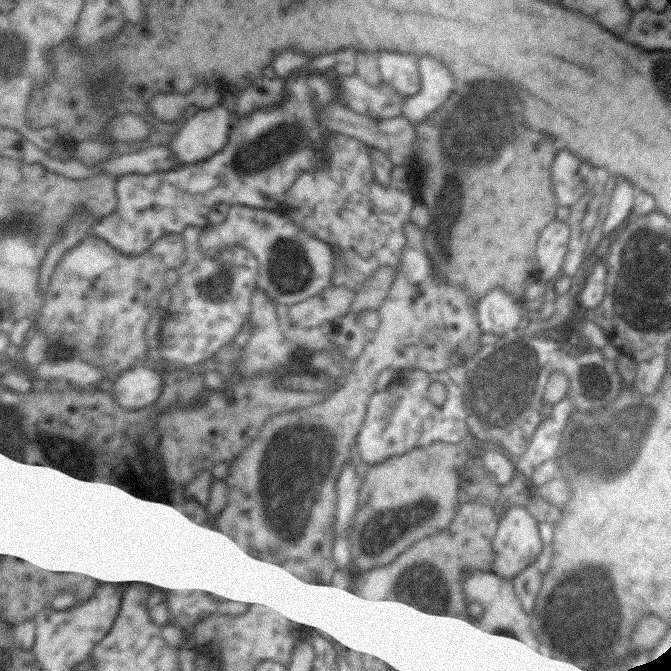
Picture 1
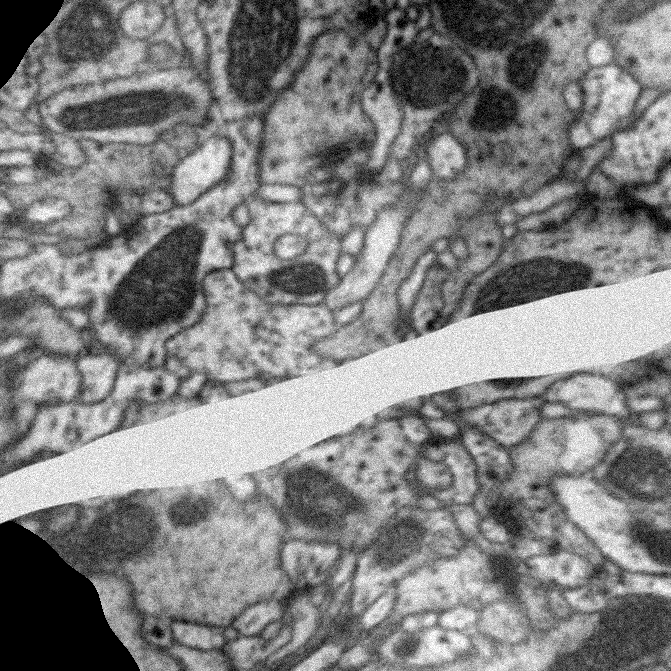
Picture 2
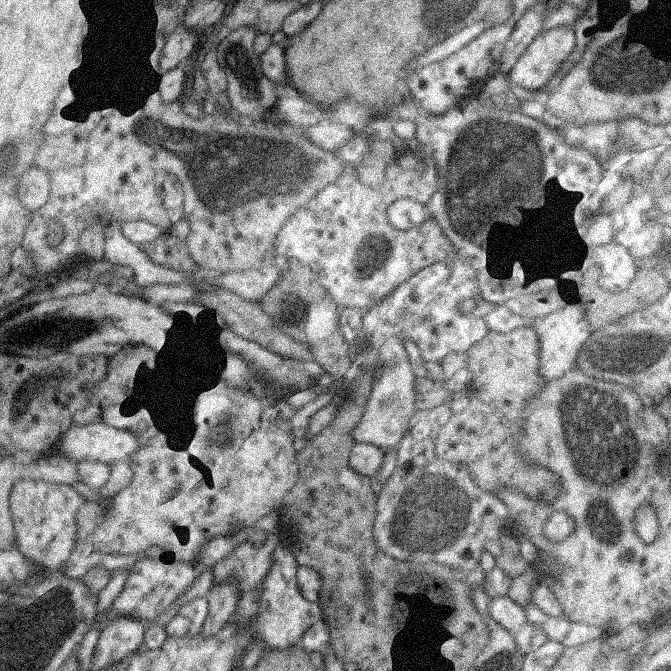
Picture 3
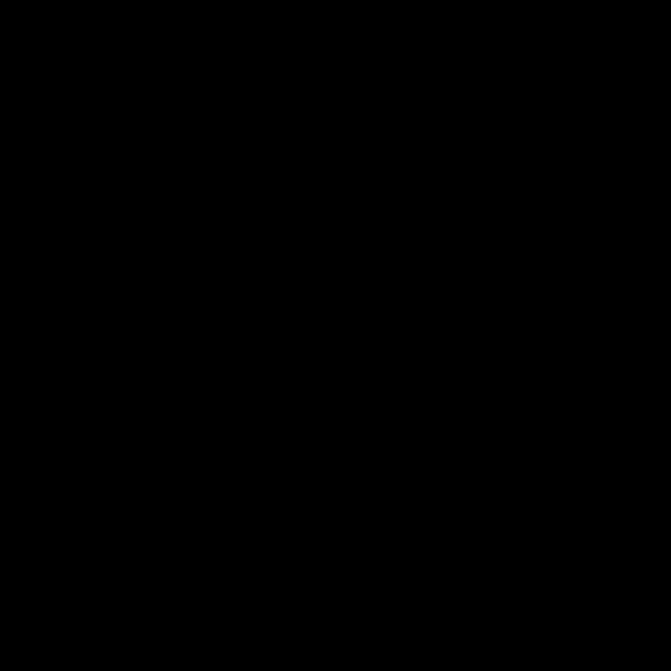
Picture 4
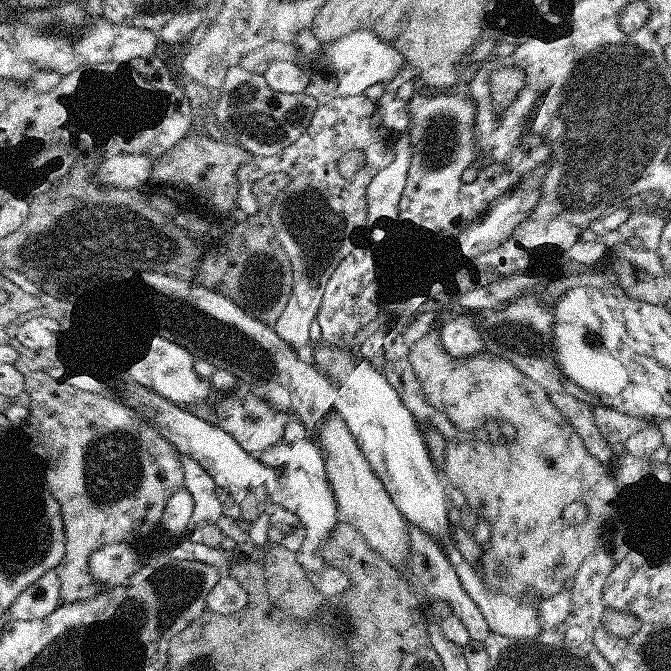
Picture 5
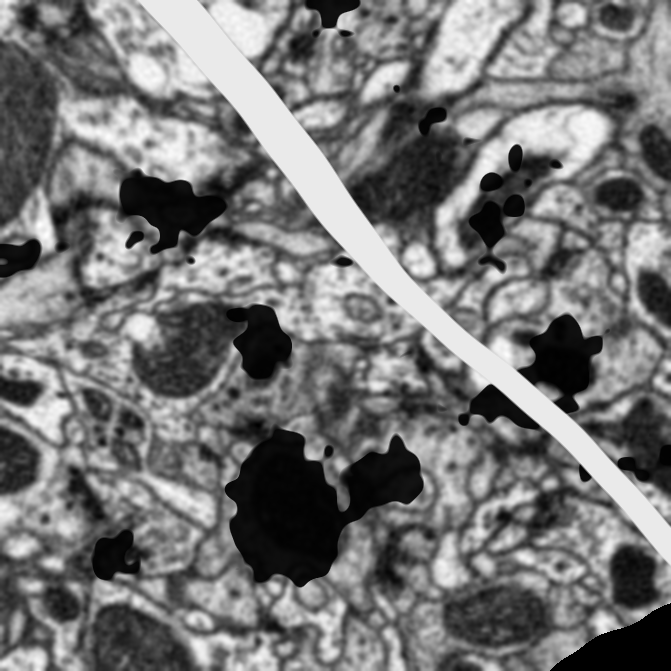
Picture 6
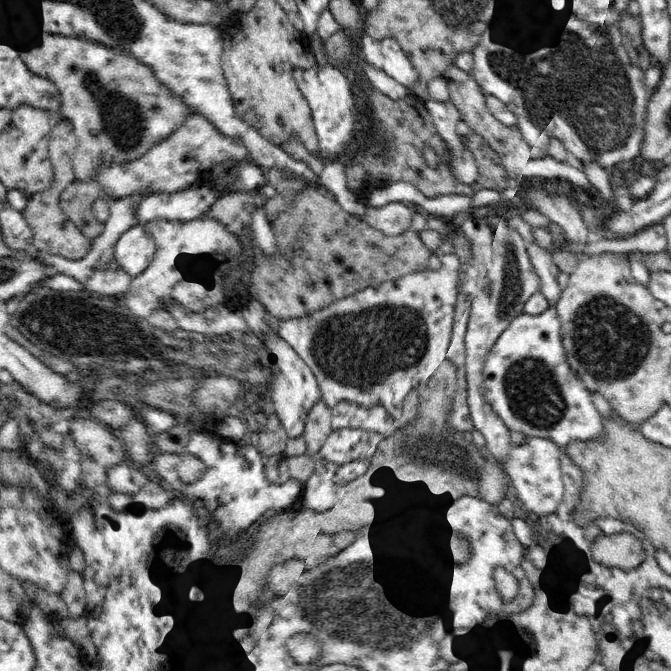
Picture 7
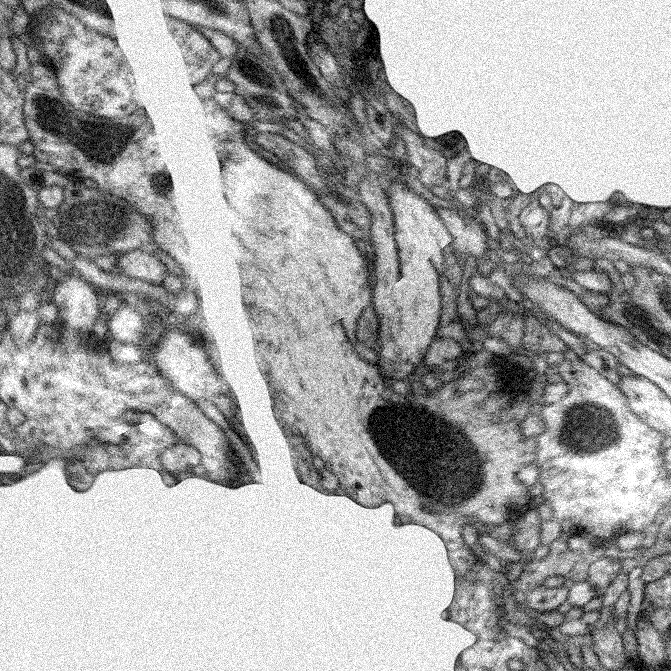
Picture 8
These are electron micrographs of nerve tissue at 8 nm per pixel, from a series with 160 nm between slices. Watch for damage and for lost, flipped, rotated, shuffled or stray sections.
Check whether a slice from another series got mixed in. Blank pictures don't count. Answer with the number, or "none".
8

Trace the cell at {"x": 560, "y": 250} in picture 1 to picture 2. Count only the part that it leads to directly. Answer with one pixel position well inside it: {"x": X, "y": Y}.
{"x": 255, "y": 620}

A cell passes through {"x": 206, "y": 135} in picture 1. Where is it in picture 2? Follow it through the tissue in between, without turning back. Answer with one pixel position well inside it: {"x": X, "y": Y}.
{"x": 208, "y": 165}

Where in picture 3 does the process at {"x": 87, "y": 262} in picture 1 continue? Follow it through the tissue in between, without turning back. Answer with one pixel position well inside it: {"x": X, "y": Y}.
{"x": 504, "y": 367}

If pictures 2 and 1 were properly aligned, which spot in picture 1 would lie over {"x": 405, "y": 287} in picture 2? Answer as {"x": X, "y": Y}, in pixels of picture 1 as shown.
{"x": 293, "y": 362}

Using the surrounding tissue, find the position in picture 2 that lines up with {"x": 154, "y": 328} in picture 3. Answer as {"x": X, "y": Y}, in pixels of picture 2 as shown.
{"x": 535, "y": 462}

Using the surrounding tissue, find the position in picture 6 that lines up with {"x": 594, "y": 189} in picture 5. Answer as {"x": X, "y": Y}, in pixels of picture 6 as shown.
{"x": 24, "y": 70}

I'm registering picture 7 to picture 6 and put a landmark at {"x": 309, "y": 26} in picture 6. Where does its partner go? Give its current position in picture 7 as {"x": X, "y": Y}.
{"x": 77, "y": 513}

